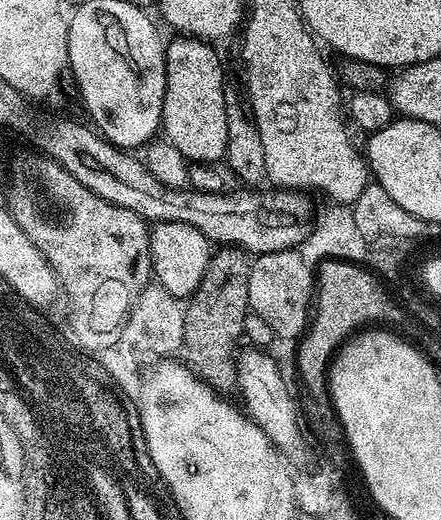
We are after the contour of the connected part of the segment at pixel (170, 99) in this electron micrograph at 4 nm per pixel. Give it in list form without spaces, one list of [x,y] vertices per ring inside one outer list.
[[[173,37],[165,48],[165,96],[160,130],[187,161],[216,163],[224,160],[227,149],[227,109],[225,108],[225,71],[212,42],[194,37]]]

